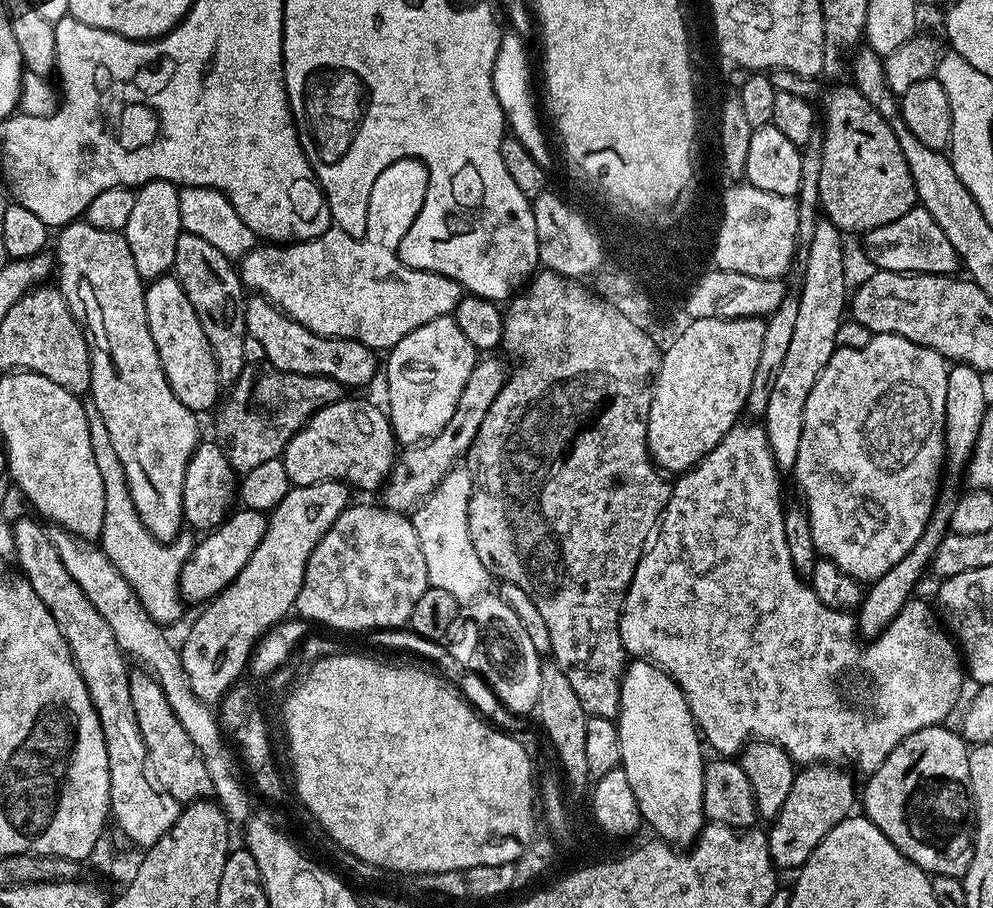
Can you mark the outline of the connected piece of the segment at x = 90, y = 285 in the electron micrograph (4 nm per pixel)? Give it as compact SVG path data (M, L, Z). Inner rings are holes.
M81 218L79 220L73 220L72 223L67 224L65 228L59 229L54 236L54 248L56 244L56 252L54 251L54 264L58 269L58 276L60 272L60 281L58 281L58 287L60 293L66 298L66 302L70 306L73 316L80 321L87 337L88 337L88 353L90 354L90 362L92 363L92 387L90 389L91 403L98 406L98 414L102 414L102 422L106 422L106 434L110 434L110 446L114 446L114 454L118 454L118 462L122 462L122 470L126 474L126 482L128 483L128 489L130 490L130 498L134 502L134 510L138 510L138 518L146 526L146 530L150 530L150 534L156 540L163 540L165 542L175 540L177 536L181 535L182 525L184 524L184 511L182 510L182 482L186 478L186 466L190 462L192 452L196 449L197 444L202 439L202 433L200 428L196 425L198 420L197 413L190 411L186 406L182 406L182 402L178 402L178 398L174 394L174 390L170 390L170 386L166 382L166 374L162 370L162 362L158 358L158 350L154 346L154 338L150 338L150 326L146 322L146 302L144 301L144 290L146 287L145 281L141 280L138 270L134 270L134 258L130 255L130 246L126 242L123 232L111 232L110 230L98 230L98 226L90 226L87 219Z

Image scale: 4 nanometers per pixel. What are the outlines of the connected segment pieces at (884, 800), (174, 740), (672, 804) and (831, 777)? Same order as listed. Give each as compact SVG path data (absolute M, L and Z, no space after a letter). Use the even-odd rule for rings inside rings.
M948 726L923 728L914 734L910 734L910 738L898 742L898 746L886 758L886 762L882 762L882 766L878 766L878 770L867 777L868 785L862 788L863 815L894 844L905 858L914 861L921 870L932 876L958 876L962 878L967 874L970 862L974 858L974 850L976 849L976 800L972 796L969 751L969 745L966 743L964 737L960 735L959 731L952 729L951 732Z
M143 670L129 671L130 702L134 702L134 718L138 718L138 730L142 730L142 742L146 746L150 775L156 781L160 791L173 796L182 806L194 800L202 800L212 796L210 773L190 742L186 730L170 710L170 702L166 702L166 694L162 694L162 686L153 676Z
M633 659L624 669L620 683L620 715L616 717L616 729L622 746L620 767L626 770L626 778L638 798L640 819L653 828L655 835L673 846L690 846L700 836L706 823L702 806L702 778L706 763L702 737L692 717L690 706L682 690L658 666L648 660Z
M809 764L801 767L794 778L794 786L790 786L790 794L786 797L786 803L777 814L775 820L771 821L768 832L768 849L770 858L777 869L792 868L799 870L804 863L814 854L814 850L834 826L838 826L848 816L853 815L855 806L858 804L858 788L852 785L851 771L835 764Z

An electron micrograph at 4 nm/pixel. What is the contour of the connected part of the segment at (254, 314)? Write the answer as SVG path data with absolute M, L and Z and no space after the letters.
M259 294L247 297L244 305L244 326L248 335L258 338L262 350L266 350L266 361L279 372L293 372L294 374L310 374L311 376L328 376L341 384L345 389L360 388L368 384L376 376L376 356L373 349L367 348L357 340L340 340L337 336L316 336L309 328L292 320L281 308L271 304Z

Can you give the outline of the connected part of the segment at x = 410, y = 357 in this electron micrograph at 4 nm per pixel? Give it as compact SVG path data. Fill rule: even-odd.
M452 316L434 318L426 326L418 326L402 342L387 353L388 356L388 404L386 411L392 432L401 445L420 444L434 438L450 417L454 406L462 398L466 378L474 370L478 350L458 330L458 322Z

